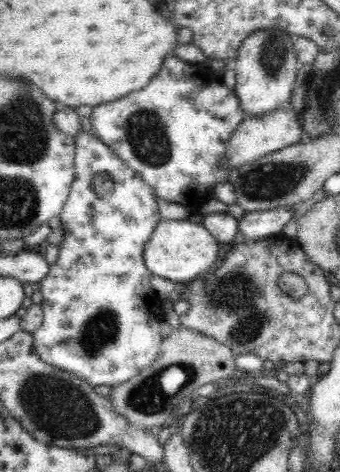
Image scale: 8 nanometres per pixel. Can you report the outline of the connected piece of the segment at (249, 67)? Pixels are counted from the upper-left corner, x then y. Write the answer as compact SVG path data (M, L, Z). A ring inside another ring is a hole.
M260 30L241 43L236 58L236 83L233 90L245 118L260 119L289 107L296 71L300 66L293 40L282 30Z

